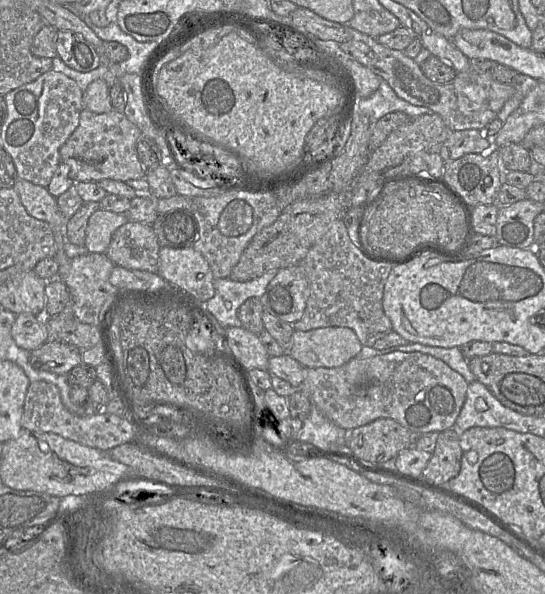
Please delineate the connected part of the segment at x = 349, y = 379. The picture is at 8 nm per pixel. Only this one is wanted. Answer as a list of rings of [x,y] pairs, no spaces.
[[[396,351],[367,359],[353,358],[344,365],[335,368],[306,368],[306,378],[299,388],[294,389],[300,389],[305,392],[311,403],[318,408],[318,410],[324,415],[325,418],[327,418],[336,426],[345,429],[346,431],[351,431],[357,427],[368,424],[379,418],[390,418],[407,428],[412,434],[426,434],[440,433],[447,429],[453,428],[465,402],[468,385],[469,383],[464,379],[461,374],[450,368],[442,360],[437,359],[432,355],[424,354],[421,352]]]

